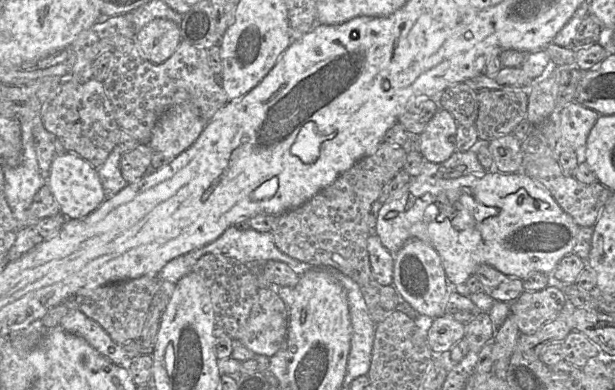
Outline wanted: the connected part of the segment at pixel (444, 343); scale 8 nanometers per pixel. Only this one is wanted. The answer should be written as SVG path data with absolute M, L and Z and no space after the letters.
M434 318L426 334L427 345L436 355L447 355L451 348L465 336L465 324L452 318Z

